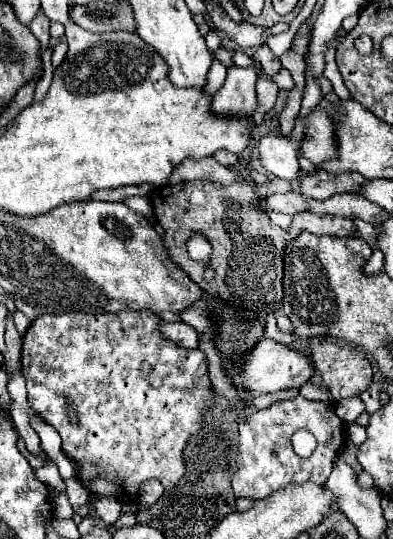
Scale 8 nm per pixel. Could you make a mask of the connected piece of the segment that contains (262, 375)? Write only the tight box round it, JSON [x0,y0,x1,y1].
[224,338,314,396]

